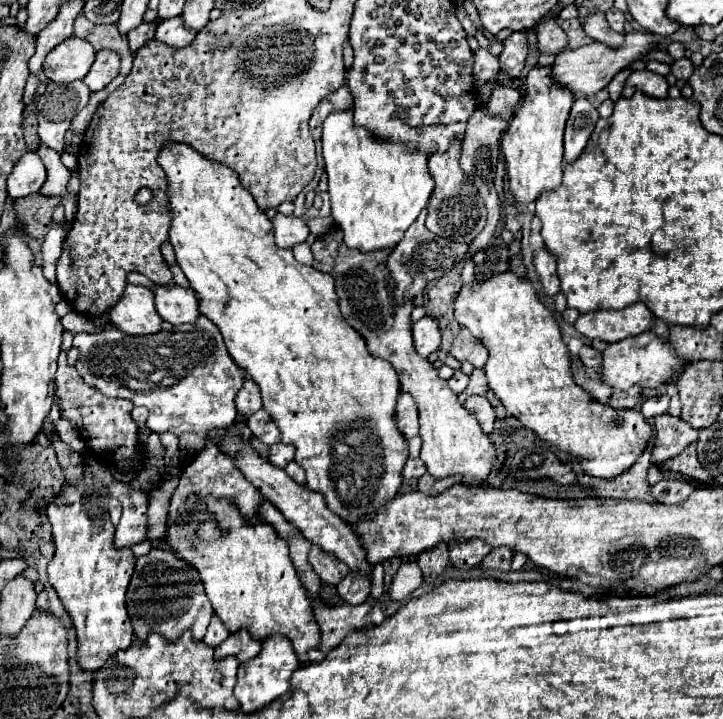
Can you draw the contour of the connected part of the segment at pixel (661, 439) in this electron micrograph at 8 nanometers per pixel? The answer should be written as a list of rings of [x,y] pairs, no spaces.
[[[668,413],[656,415],[654,427],[656,427],[656,445],[652,453],[652,463],[664,463],[668,457],[676,457],[698,437],[698,429],[692,429],[680,417],[672,417]]]

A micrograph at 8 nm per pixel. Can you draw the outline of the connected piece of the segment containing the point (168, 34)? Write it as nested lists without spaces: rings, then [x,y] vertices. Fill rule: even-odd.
[[[180,17],[160,21],[160,25],[156,27],[156,41],[162,41],[172,49],[186,47],[194,37],[196,37],[196,33],[188,33],[188,29],[184,29]]]

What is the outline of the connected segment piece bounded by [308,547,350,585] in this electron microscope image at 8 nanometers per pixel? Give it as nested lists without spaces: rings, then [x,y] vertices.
[[[312,547],[310,555],[308,555],[310,565],[314,567],[316,575],[328,583],[328,585],[338,585],[346,575],[348,575],[348,565],[344,565],[342,561],[338,561],[334,555],[324,553],[320,547]]]

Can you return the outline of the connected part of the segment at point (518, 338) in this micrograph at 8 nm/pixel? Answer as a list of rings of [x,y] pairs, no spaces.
[[[502,273],[482,283],[472,281],[472,285],[462,287],[460,295],[456,297],[454,317],[462,327],[470,329],[470,333],[476,339],[480,339],[490,351],[490,359],[484,367],[488,387],[502,401],[508,415],[518,417],[522,425],[532,429],[540,439],[576,457],[586,475],[600,479],[614,479],[626,473],[644,453],[652,437],[652,427],[644,421],[640,411],[636,409],[618,411],[612,409],[610,405],[600,405],[592,401],[592,397],[588,397],[588,393],[584,393],[574,383],[570,373],[570,353],[566,343],[562,341],[558,323],[554,321],[552,313],[544,307],[544,303],[540,303],[528,279],[516,277],[512,273]]]

